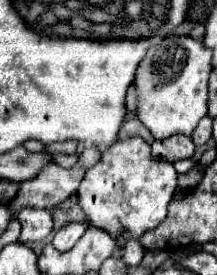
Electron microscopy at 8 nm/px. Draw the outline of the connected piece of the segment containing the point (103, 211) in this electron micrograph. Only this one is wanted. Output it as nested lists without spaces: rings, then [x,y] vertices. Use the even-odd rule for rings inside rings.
[[[131,137],[115,141],[107,151],[103,151],[101,161],[95,167],[91,167],[91,171],[87,171],[87,175],[83,177],[77,189],[77,199],[87,223],[97,229],[105,229],[111,237],[115,237],[117,245],[123,247],[127,241],[139,239],[145,231],[151,231],[159,223],[163,223],[163,219],[167,217],[167,205],[173,199],[175,189],[177,189],[177,171],[173,163],[153,159],[151,145],[139,137]]]

